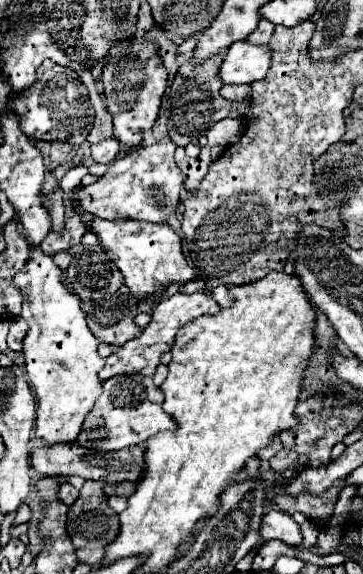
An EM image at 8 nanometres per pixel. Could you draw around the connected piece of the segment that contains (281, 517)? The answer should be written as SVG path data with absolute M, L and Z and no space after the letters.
M271 509L263 515L263 525L259 527L261 537L265 541L269 539L279 539L287 545L301 545L301 531L299 525L293 521L291 515L279 511L279 509Z

